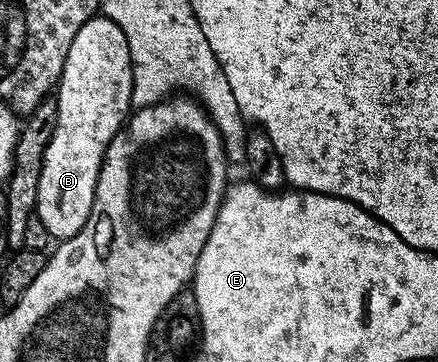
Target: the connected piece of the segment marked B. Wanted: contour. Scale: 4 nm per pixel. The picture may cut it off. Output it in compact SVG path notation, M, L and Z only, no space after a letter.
M95 16L87 20L83 28L79 28L79 32L75 32L75 40L71 40L61 81L55 91L55 132L51 132L51 144L47 144L47 152L43 156L43 173L39 176L39 200L35 212L39 220L43 220L50 239L64 240L75 236L91 216L91 204L95 200L101 162L105 159L111 140L121 131L131 113L132 70L133 62L128 50L127 36L115 21L104 16Z

